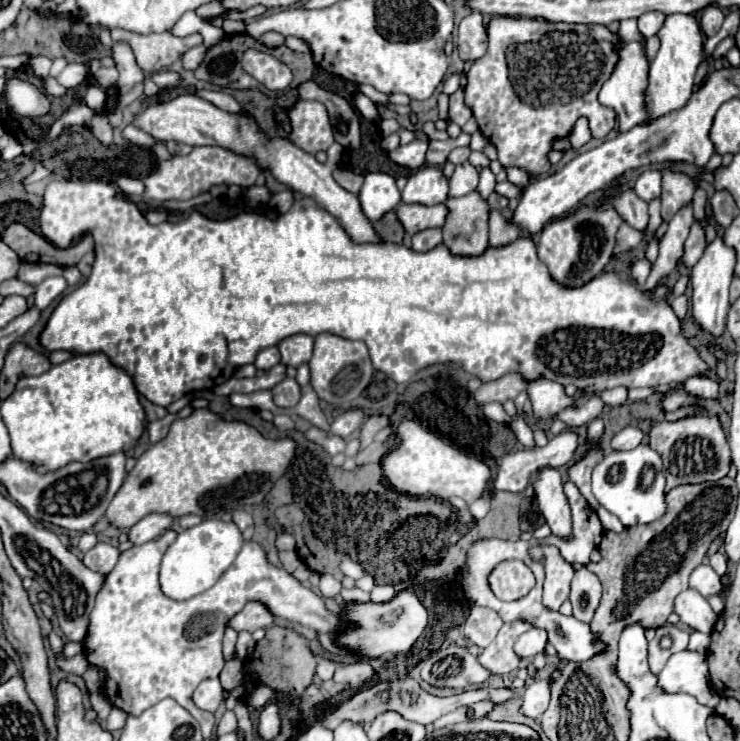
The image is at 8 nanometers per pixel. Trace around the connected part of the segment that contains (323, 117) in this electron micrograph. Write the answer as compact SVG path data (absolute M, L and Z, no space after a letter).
M297 101L289 109L291 119L291 133L285 133L277 127L277 135L293 139L303 151L309 151L315 155L317 151L327 151L327 147L333 143L331 139L331 127L329 127L329 115L325 111L325 105L319 101Z

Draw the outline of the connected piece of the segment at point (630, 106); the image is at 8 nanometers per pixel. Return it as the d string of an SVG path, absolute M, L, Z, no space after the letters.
M625 19L621 21L619 33L625 47L619 49L619 63L611 75L609 81L599 91L599 101L607 107L613 107L619 117L619 131L625 133L633 129L635 125L641 125L641 119L645 119L645 87L647 87L647 75L649 75L649 61L641 47L641 35L637 35L637 19Z

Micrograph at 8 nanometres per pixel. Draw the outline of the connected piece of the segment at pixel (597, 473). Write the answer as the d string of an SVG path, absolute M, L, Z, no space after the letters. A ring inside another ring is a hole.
M641 443L637 449L633 451L611 451L609 455L605 455L595 467L593 467L593 475L591 475L591 491L595 495L595 499L599 501L599 505L603 505L609 513L613 513L615 517L619 517L619 521L625 527L633 527L633 525L641 525L641 523L651 523L655 519L659 519L665 513L665 477L663 477L663 465L661 465L661 457L645 443ZM611 465L621 465L621 479L617 483L609 481L609 467ZM645 467L653 467L655 469L655 481L651 487L641 489L639 487L639 479L641 479L641 471Z

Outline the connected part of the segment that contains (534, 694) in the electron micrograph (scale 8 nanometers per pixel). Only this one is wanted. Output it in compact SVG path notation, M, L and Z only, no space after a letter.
M553 669L547 677L541 677L541 679L535 679L529 683L525 695L523 695L523 705L521 705L521 711L527 715L527 717L533 717L533 719L539 719L547 705L549 705L549 697L551 697L551 683L561 675L559 669Z

